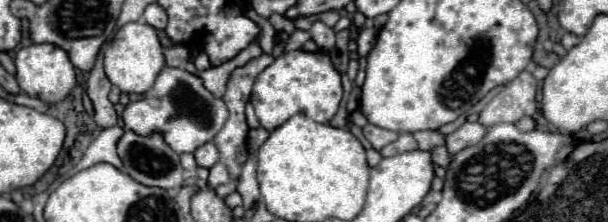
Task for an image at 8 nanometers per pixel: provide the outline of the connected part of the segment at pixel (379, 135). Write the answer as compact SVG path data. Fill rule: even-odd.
M366 124L362 130L364 130L364 136L368 138L368 142L370 142L376 150L380 150L382 146L386 146L386 144L390 144L390 142L394 142L394 140L398 138L398 132L382 130L382 128L374 126L374 124Z

